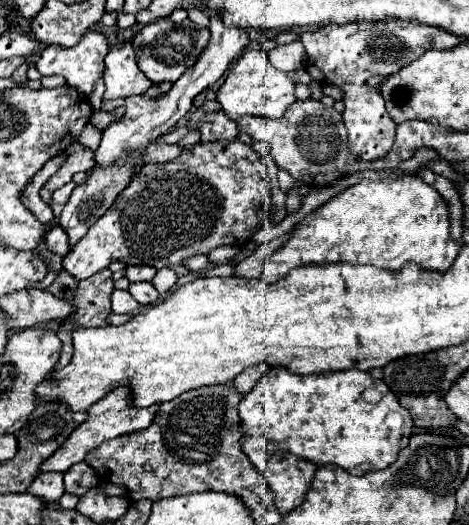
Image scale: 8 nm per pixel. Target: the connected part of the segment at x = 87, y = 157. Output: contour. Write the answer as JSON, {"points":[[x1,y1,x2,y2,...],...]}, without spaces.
{"points":[[79,143,71,145,71,149,67,149,67,159,65,159,65,163,59,167,59,171,57,171,57,173,47,181,47,185,41,189,43,201,49,203,49,197,51,197,51,193,53,193,55,189,59,189,61,185,69,183,75,173,93,169,93,165,95,165,95,153,93,153,91,149,87,149,87,147,79,145]]}

